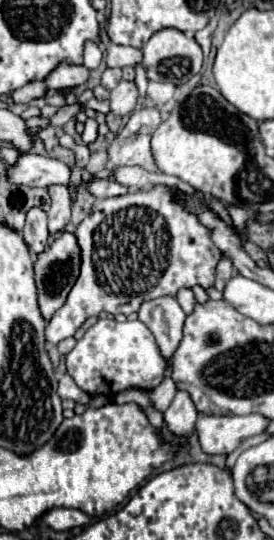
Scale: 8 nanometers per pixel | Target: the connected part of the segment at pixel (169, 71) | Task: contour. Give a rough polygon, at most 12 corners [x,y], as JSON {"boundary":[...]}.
{"boundary":[[164,28],[142,46],[150,80],[186,84],[202,68],[200,44]]}

